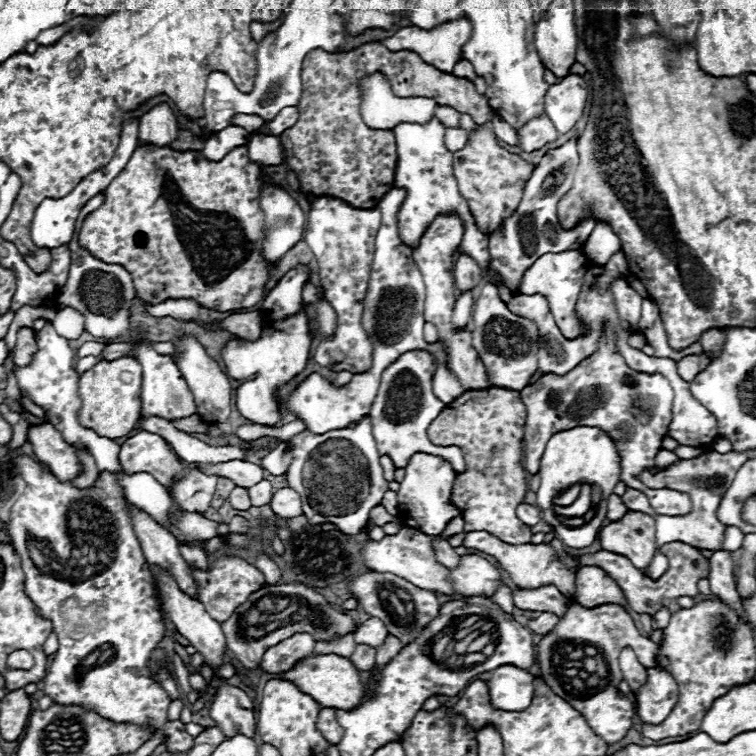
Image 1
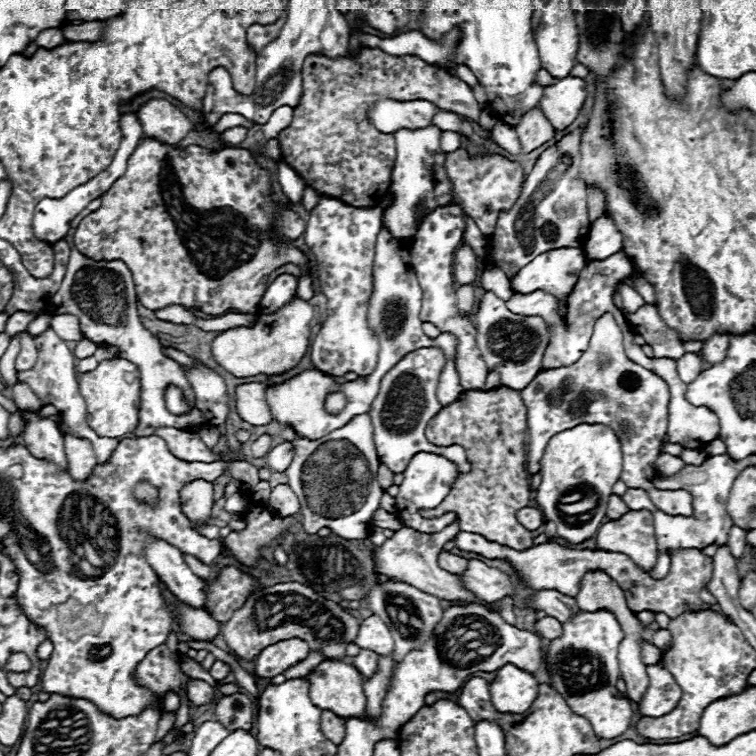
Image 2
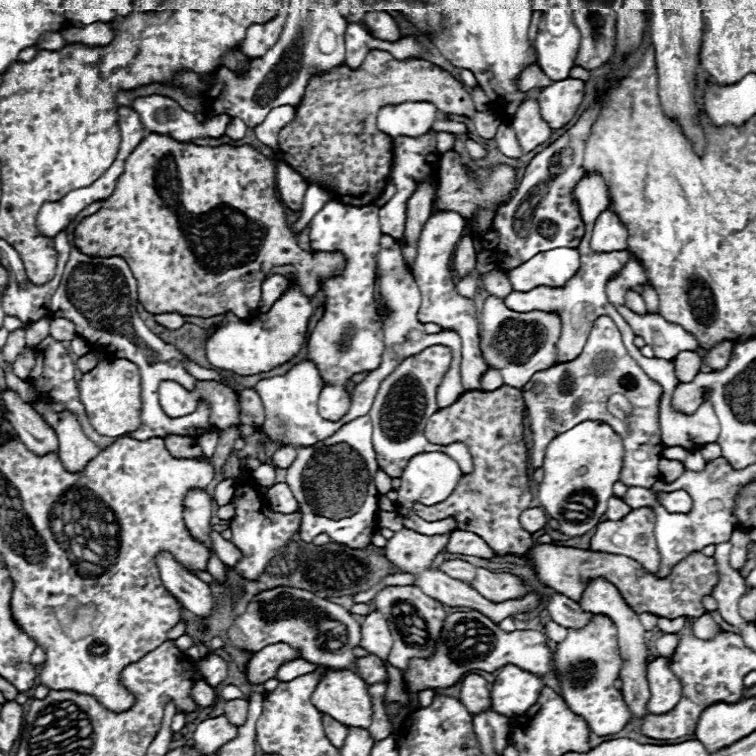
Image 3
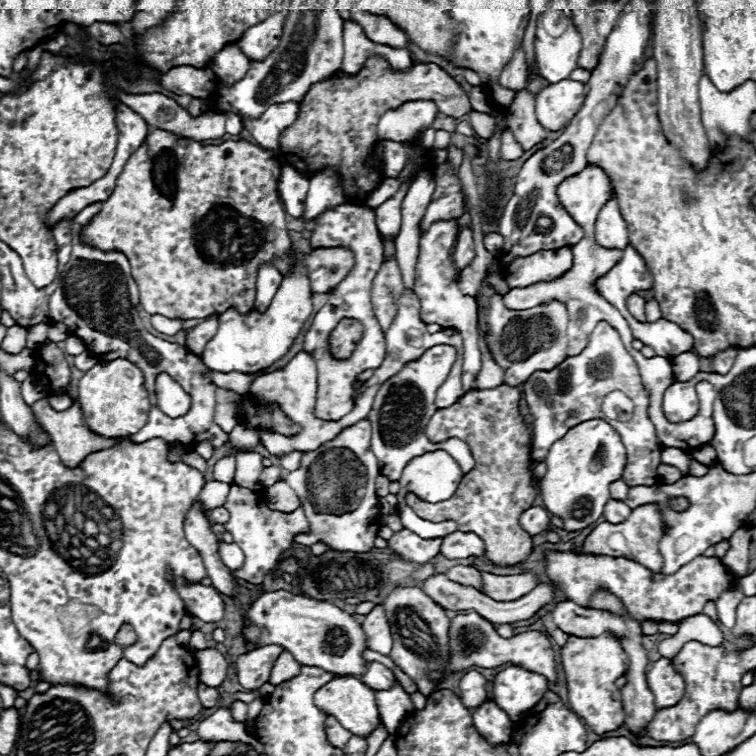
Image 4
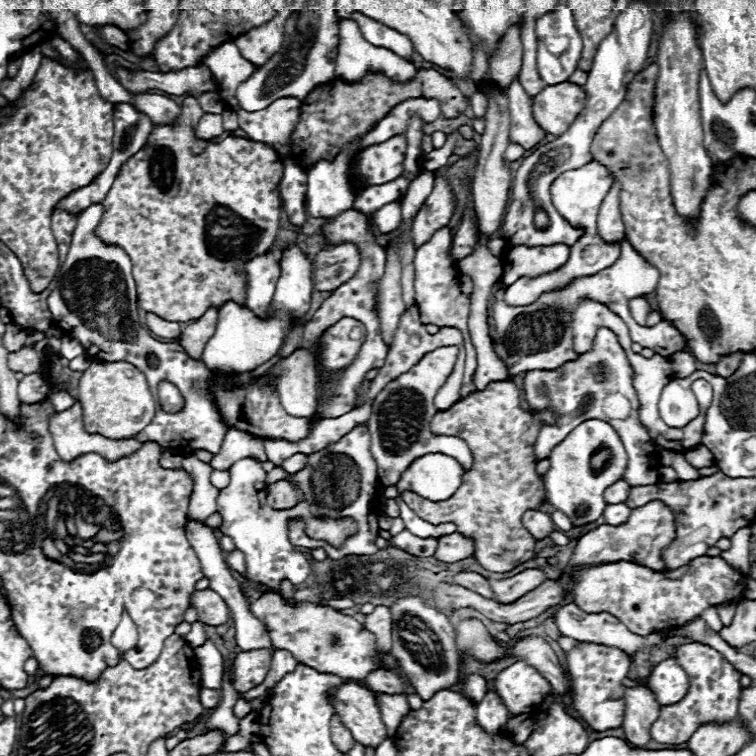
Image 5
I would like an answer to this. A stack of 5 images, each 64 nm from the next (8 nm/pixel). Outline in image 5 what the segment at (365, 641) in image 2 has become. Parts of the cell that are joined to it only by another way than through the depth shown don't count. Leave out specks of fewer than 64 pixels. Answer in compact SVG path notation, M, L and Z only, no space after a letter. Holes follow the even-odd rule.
M376 606L374 612L366 616L364 628L376 634L378 648L382 650L392 648L392 612L388 606Z

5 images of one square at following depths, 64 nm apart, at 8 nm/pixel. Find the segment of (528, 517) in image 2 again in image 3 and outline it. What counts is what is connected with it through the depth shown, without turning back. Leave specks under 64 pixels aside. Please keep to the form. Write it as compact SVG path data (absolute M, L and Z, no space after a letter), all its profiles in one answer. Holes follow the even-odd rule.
M540 506L528 508L528 510L524 510L524 512L520 514L520 524L522 524L522 528L526 528L526 532L530 532L530 534L542 530L542 528L546 526L546 522L548 522L548 514L546 514Z

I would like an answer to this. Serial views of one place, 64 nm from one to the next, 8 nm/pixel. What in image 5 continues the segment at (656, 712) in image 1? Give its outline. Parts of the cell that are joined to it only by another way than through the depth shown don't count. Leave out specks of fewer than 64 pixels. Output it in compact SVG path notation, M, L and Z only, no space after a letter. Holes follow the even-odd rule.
M674 658L660 662L648 676L650 690L662 706L682 700L688 692L688 674L678 666Z

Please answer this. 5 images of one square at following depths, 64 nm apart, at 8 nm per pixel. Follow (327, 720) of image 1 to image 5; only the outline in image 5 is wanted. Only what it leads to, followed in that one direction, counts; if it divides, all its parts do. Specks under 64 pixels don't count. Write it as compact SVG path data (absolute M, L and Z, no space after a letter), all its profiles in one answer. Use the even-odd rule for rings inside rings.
M334 716L334 718L330 720L330 736L332 736L334 746L336 746L340 752L344 752L344 754L354 746L354 738L352 738L350 730L340 722L338 716Z

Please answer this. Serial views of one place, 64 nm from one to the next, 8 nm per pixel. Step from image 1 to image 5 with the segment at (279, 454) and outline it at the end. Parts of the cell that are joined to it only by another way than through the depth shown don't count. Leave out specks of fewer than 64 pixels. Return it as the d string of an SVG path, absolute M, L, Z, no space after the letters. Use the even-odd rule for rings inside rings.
M294 454L294 456L290 456L288 460L284 460L282 468L284 468L286 472L294 474L294 472L300 472L302 468L306 468L306 464L308 464L308 456L306 456L306 454Z

